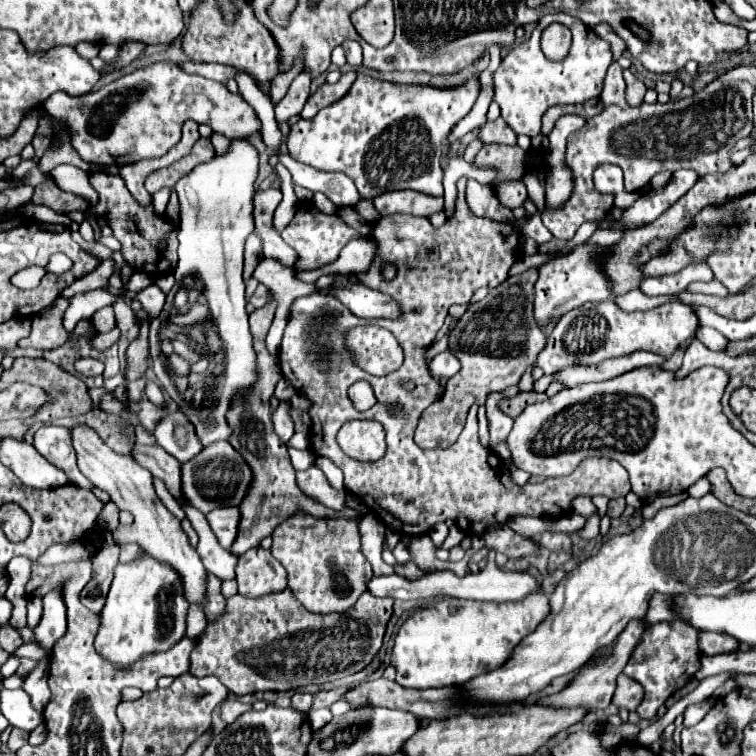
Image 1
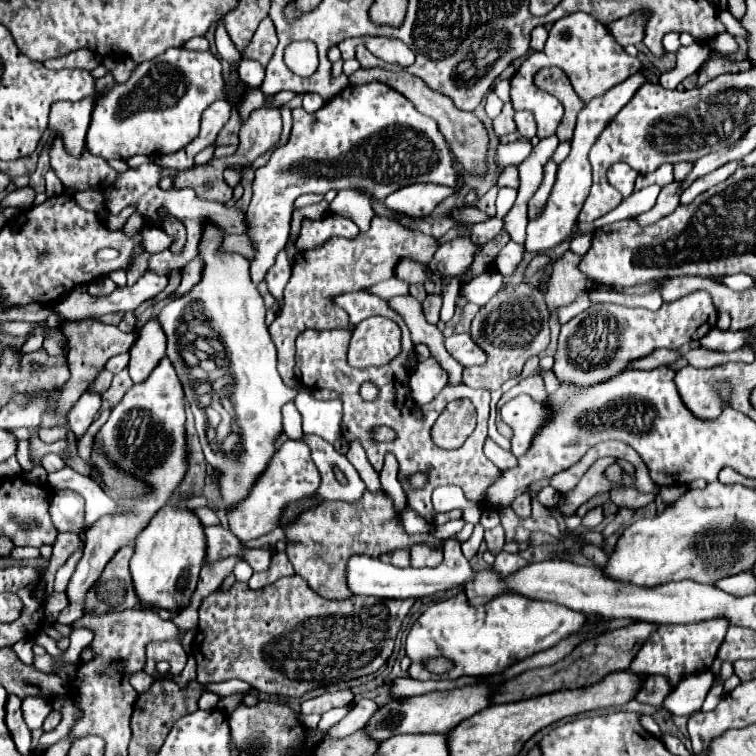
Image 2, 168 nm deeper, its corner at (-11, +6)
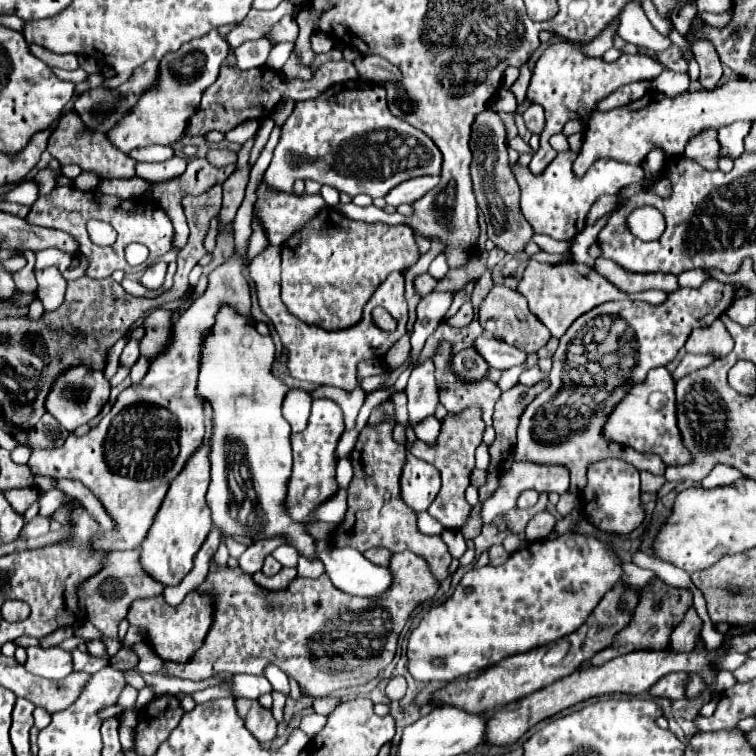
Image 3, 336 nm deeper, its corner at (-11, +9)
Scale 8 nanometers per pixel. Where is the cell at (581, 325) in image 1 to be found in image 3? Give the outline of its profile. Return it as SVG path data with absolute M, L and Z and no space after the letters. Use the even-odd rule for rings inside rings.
M707 280L699 288L669 292L667 300L657 306L637 300L605 302L583 314L583 318L577 318L575 326L567 330L553 354L549 388L527 406L519 420L513 460L567 466L571 472L569 492L575 496L587 482L589 462L595 460L623 458L637 470L663 474L667 466L659 456L635 452L629 446L607 440L603 436L603 426L617 404L623 402L633 382L643 382L649 370L667 366L683 348L693 328L713 324L733 304L735 290L737 284ZM709 314L711 318L707 318ZM579 368L587 370L579 372Z

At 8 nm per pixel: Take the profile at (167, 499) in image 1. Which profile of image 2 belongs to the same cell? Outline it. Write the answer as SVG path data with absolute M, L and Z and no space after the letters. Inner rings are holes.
M208 507L196 508L194 512L201 520L201 524L204 527L209 525L220 525L220 520L215 514L215 512Z

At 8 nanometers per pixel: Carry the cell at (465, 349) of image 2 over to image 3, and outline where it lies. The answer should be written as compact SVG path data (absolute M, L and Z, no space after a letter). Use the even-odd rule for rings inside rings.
M481 336L475 342L475 348L487 358L487 362L493 368L511 368L511 366L521 366L527 360L527 354L515 346L509 346L505 342L495 342L489 336Z

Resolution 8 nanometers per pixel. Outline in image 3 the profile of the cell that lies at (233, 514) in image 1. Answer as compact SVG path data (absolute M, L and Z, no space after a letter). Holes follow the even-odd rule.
M321 398L321 400L313 400L309 426L299 434L291 434L293 460L295 460L289 482L289 494L287 494L287 508L291 510L291 518L305 524L315 522L313 510L323 502L327 502L337 492L337 482L335 482L337 442L343 430L345 430L345 422L341 408L333 400Z

